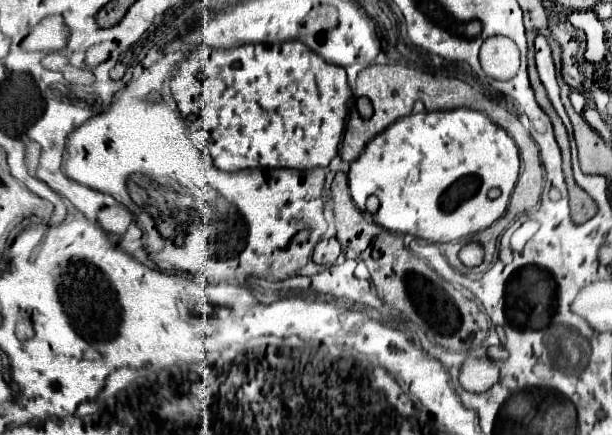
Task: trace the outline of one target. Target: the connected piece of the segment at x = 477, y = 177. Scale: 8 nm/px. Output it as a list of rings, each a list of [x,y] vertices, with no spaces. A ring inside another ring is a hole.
[[[453,109],[453,111],[431,111],[431,113],[413,113],[413,115],[407,115],[403,119],[397,119],[395,123],[391,123],[385,131],[381,131],[379,135],[375,135],[367,147],[363,149],[363,153],[351,163],[351,169],[349,169],[349,189],[351,189],[351,197],[355,201],[355,205],[365,211],[365,201],[367,201],[367,195],[375,195],[379,199],[379,215],[373,215],[373,219],[377,221],[377,225],[381,225],[383,229],[389,229],[393,233],[411,233],[413,237],[419,237],[419,239],[427,239],[431,243],[439,241],[439,243],[447,243],[447,241],[455,241],[455,239],[461,239],[461,237],[471,237],[475,235],[477,231],[481,229],[487,229],[489,225],[493,225],[505,211],[507,211],[507,203],[509,203],[509,197],[511,197],[511,191],[517,183],[517,177],[519,177],[519,151],[517,151],[517,145],[513,143],[513,139],[499,127],[495,125],[489,117],[485,117],[483,113],[479,111],[473,111],[473,109]],[[491,189],[501,189],[501,195],[497,199],[489,199],[487,193]]]

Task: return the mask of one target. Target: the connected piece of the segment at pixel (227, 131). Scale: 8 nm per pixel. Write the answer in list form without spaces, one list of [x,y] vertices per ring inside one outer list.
[[[285,41],[281,45],[241,45],[231,49],[197,47],[179,67],[201,71],[193,75],[193,83],[199,83],[199,125],[207,131],[207,147],[219,169],[289,167],[303,171],[327,167],[337,155],[353,97],[351,87],[343,67],[325,63],[305,43]]]

